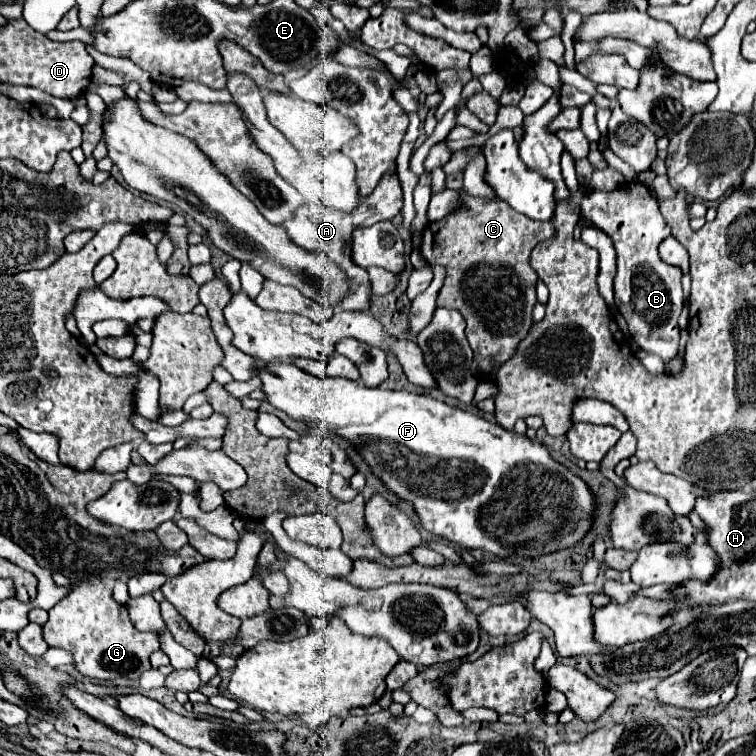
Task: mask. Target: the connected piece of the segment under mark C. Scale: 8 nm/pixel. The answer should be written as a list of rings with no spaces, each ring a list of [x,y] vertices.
[[[461,193],[465,211],[447,215],[435,223],[433,247],[427,251],[427,227],[423,229],[423,259],[429,265],[443,265],[447,275],[437,297],[437,307],[459,311],[467,321],[467,339],[475,353],[473,369],[477,375],[493,375],[493,371],[507,361],[519,341],[533,325],[533,305],[537,273],[529,265],[533,247],[553,237],[553,227],[547,221],[533,221],[519,215],[503,199],[475,199]]]

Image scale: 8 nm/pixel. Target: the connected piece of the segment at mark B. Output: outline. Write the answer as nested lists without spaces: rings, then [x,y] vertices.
[[[625,183],[623,187],[603,193],[587,191],[581,199],[581,215],[597,229],[613,239],[617,251],[617,275],[615,275],[615,307],[625,317],[629,333],[639,349],[657,355],[663,363],[677,357],[679,327],[677,319],[683,309],[681,269],[667,265],[659,259],[659,243],[671,235],[665,223],[657,199],[641,183]]]

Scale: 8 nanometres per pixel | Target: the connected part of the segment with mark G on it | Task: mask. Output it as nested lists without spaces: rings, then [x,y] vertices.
[[[114,580],[75,582],[75,589],[49,609],[49,619],[43,625],[43,637],[49,647],[71,651],[75,667],[91,679],[139,679],[143,671],[151,669],[149,655],[159,649],[159,639],[155,633],[143,633],[131,625],[127,607],[113,599]]]

